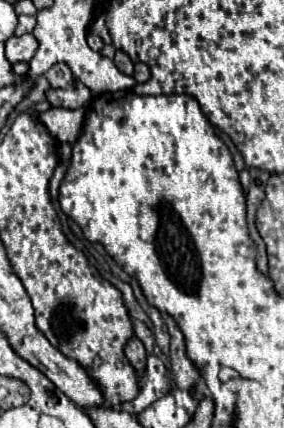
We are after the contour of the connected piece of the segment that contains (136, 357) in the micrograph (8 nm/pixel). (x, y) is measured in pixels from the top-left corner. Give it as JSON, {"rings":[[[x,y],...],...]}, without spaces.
{"rings":[[[132,337],[126,347],[124,347],[124,353],[126,353],[126,359],[132,363],[134,371],[138,377],[146,375],[146,351],[144,351],[144,345],[140,339]]]}

